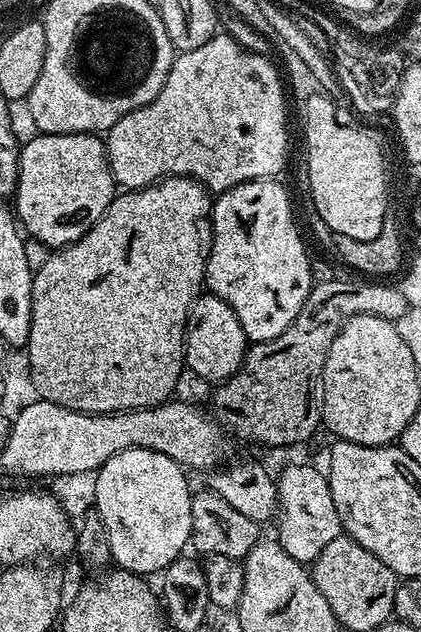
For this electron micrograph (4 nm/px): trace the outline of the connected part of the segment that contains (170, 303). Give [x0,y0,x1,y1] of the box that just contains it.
[25,178,213,414]

